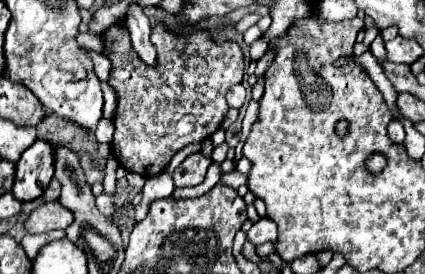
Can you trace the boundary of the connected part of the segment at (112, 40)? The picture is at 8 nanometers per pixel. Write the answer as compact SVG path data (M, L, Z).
M160 20L152 26L150 42L154 44L158 58L156 64L150 66L140 60L140 56L134 52L130 42L130 32L122 22L112 24L102 36L104 50L102 54L112 62L108 84L116 90L118 96L118 108L114 114L114 140L112 140L112 154L118 158L120 166L124 166L130 172L136 172L144 178L152 178L168 166L172 156L182 150L188 144L202 142L210 138L222 124L228 104L226 104L226 92L230 86L240 84L244 76L244 54L236 42L224 40L216 42L208 30L198 32L198 36L180 36L178 32L166 28Z

